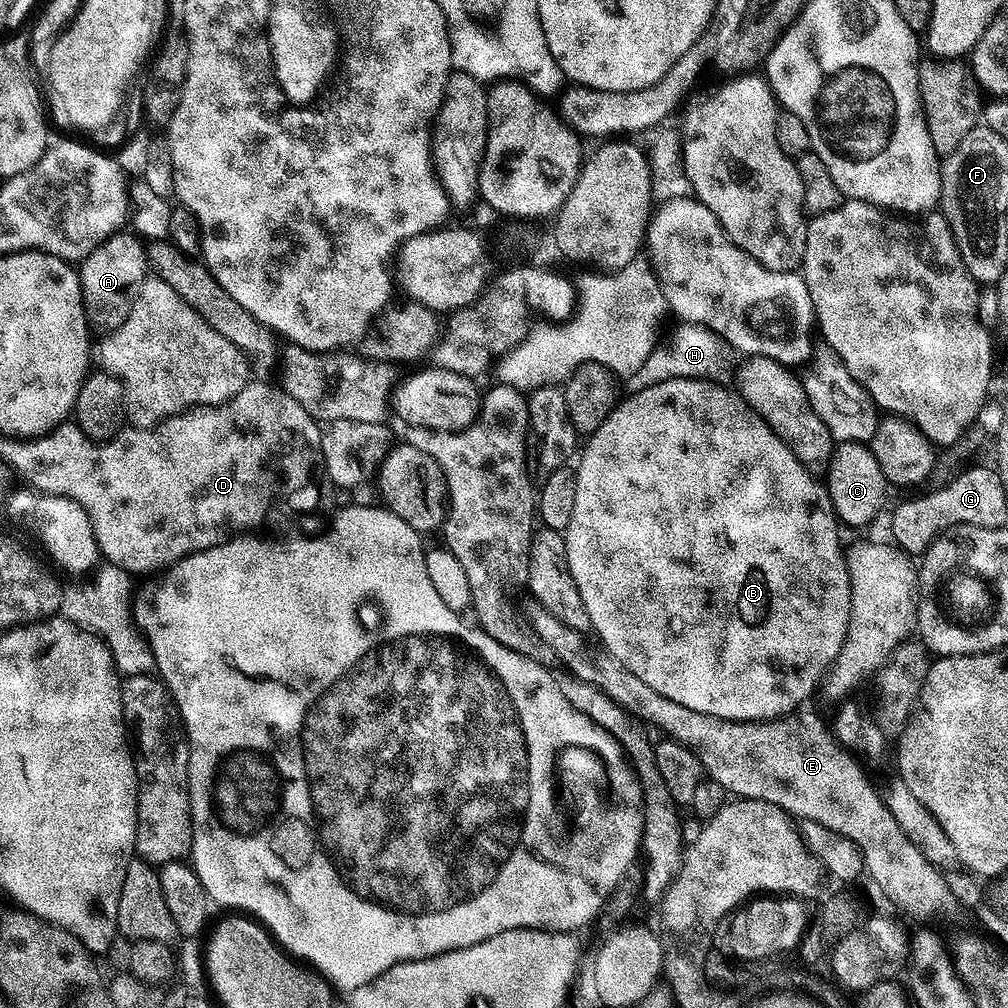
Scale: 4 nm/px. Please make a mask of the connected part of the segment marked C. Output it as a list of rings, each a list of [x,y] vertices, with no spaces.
[[[837,443],[828,459],[826,475],[826,495],[831,511],[841,525],[849,524],[852,528],[860,528],[879,514],[880,507],[884,504],[886,481],[868,444]]]

